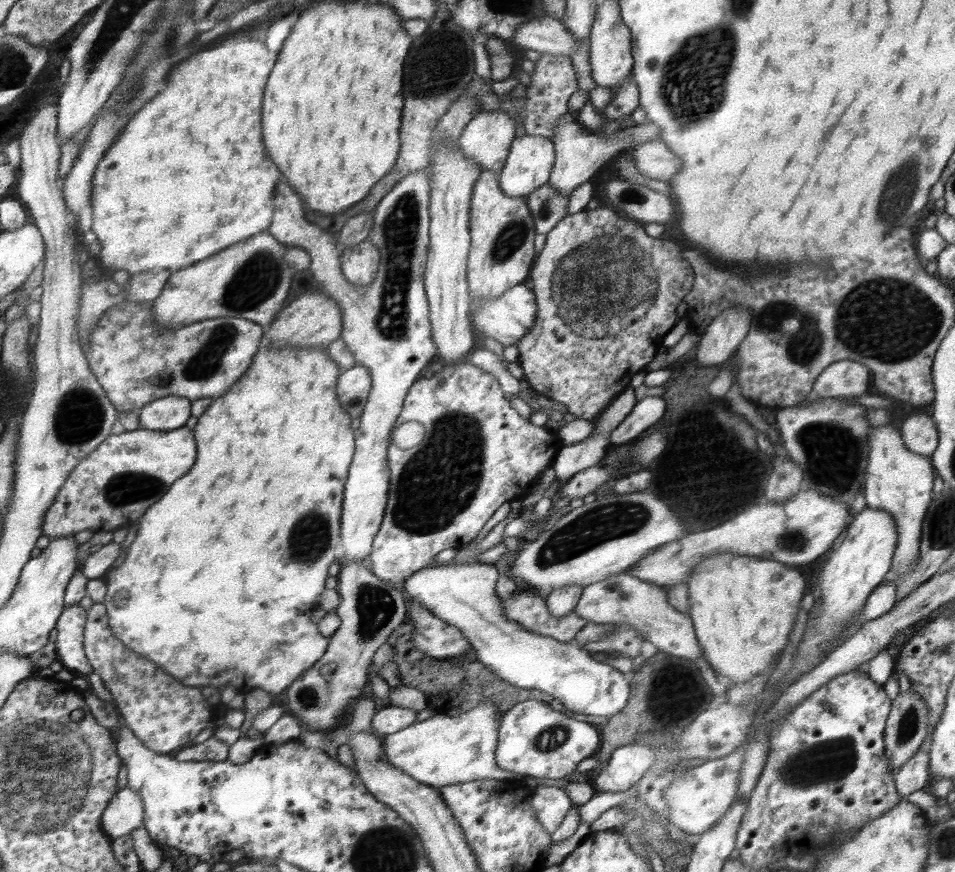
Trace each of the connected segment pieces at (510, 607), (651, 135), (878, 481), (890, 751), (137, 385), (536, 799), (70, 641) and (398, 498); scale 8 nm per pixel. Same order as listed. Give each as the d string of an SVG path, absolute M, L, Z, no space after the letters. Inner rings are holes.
M519 584L514 597L500 600L503 601L503 613L509 621L520 624L527 631L551 636L565 643L574 640L578 631L588 622L574 611L562 617L552 615L550 609L546 610L546 604L540 595L531 589L521 588Z
M567 112L558 119L552 139L556 145L556 164L552 171L549 185L558 193L568 193L570 196L583 182L592 178L595 172L610 160L619 155L621 150L628 150L649 140L658 140L660 127L653 122L645 122L635 126L621 128L618 132L608 135L596 135L588 131L583 123L572 117L572 112Z
M892 423L873 427L868 433L866 444L869 446L869 457L867 458L866 482L864 482L864 488L866 488L864 498L868 507L889 512L896 522L898 540L891 562L891 569L897 574L896 580L898 580L900 577L907 575L917 565L921 541L921 524L928 505L932 502L932 485L936 474L928 458L906 448L901 430L898 429L898 426L892 426Z
M910 687L904 693L898 693L897 698L891 702L890 713L888 715L884 730L884 756L889 760L889 771L894 776L897 770L910 760L919 751L921 744L928 734L927 728L928 705L924 703L920 695Z
M123 301L111 306L90 330L88 344L84 348L92 372L99 377L99 383L107 389L112 404L120 413L130 412L133 408L141 409L166 396L183 396L191 401L224 396L246 374L265 338L264 326L242 317L216 317L190 323L174 332L160 332L154 322L148 320L148 312L150 306L145 302Z
M539 786L532 798L538 820L549 833L553 833L568 810L574 805L564 789L555 786Z
M78 603L64 608L56 627L58 634L55 641L57 658L65 669L85 677L94 672L85 650L82 650L82 632L85 632L87 615L87 610Z
M469 361L445 365L442 370L417 380L408 391L395 426L410 420L424 425L424 439L408 450L400 449L393 442L387 448L390 496L382 526L374 538L371 559L367 562L377 577L398 587L420 568L432 564L438 552L446 548L462 549L472 542L504 502L526 498L536 478L542 476L554 454L564 446L546 426L522 420L510 402L504 400L498 378Z

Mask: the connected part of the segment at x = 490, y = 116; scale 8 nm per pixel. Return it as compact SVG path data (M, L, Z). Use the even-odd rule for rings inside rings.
M478 111L457 140L468 160L478 160L482 170L500 173L514 142L514 120L508 112Z

